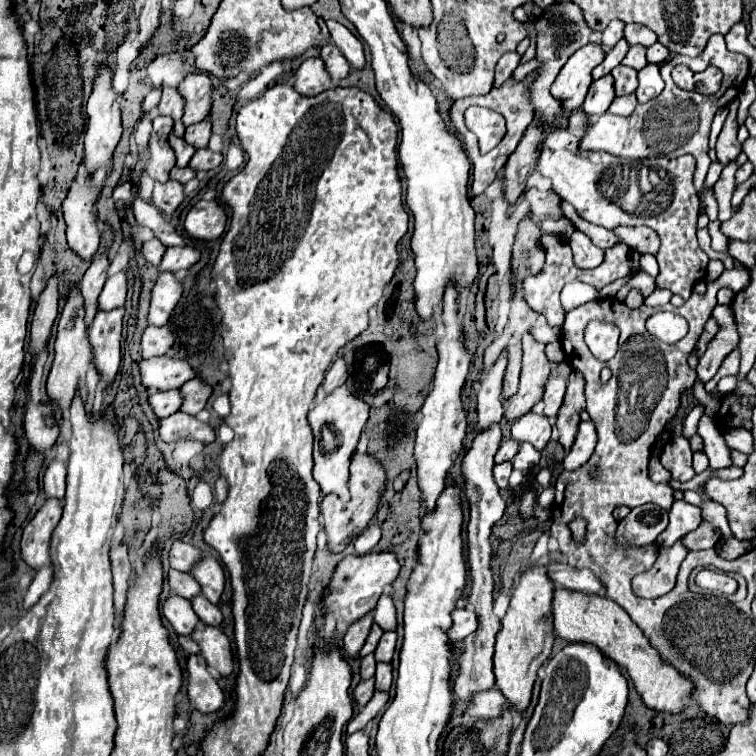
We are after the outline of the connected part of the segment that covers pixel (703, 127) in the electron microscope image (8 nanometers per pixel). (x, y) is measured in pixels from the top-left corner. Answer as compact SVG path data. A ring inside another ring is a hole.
M714 34L708 40L706 50L698 56L698 58L690 58L690 56L682 56L676 54L672 56L668 62L664 62L660 66L660 74L666 82L664 92L646 104L638 104L636 112L628 118L622 116L614 116L614 114L602 114L598 118L594 118L586 132L584 138L580 140L580 148L584 150L602 150L608 152L612 156L620 156L620 158L650 158L650 156L666 156L666 158L678 158L682 154L692 154L698 162L698 190L704 190L704 180L710 168L710 156L708 156L708 136L710 136L710 124L712 118L716 114L718 108L730 104L730 100L734 100L738 96L738 88L744 84L746 76L750 70L750 62L744 54L734 54L726 48L724 36L722 34ZM678 64L686 64L690 68L706 68L706 66L716 66L722 70L724 74L724 82L720 92L704 96L698 92L686 92L682 88L678 88L670 76L672 68Z

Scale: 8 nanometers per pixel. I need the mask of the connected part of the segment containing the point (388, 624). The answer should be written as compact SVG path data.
M382 594L378 600L378 606L374 610L374 622L382 630L396 630L396 608L392 602L392 596Z

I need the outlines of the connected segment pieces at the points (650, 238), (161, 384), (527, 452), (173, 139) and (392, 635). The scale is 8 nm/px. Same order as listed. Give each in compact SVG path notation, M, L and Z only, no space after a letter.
M646 226L638 228L616 228L614 230L632 250L638 250L640 254L651 254L656 256L660 245L658 245L658 234Z
M170 356L142 360L140 374L142 374L142 384L150 392L174 390L180 388L184 382L196 378L196 370L186 360Z
M520 444L520 450L518 450L518 454L514 456L514 460L512 460L512 466L516 468L516 470L522 470L522 472L528 472L528 470L532 470L532 468L536 468L540 464L540 452L532 446L532 444Z
M170 136L170 144L172 144L172 148L174 148L174 152L176 152L176 158L178 158L176 166L180 166L180 168L188 166L188 162L192 160L196 148L192 148L186 140L182 140L182 138L178 138L178 136Z
M384 632L384 636L378 642L376 648L376 660L378 662L390 662L396 648L396 632Z

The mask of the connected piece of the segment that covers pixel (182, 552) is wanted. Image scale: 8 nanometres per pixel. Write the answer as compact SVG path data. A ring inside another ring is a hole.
M182 540L174 542L172 544L172 550L170 550L170 566L174 570L180 570L180 572L192 572L192 568L196 566L196 562L202 558L202 550L192 546L192 544L186 544Z

